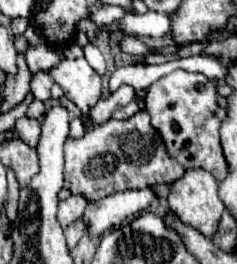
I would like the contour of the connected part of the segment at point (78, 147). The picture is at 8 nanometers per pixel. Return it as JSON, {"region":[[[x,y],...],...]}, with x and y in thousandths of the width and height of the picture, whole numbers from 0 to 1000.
{"region":[[[586,417],[544,455],[451,455],[367,492],[350,523],[274,538],[274,697],[300,735],[359,735],[384,765],[527,720],[603,720],[646,697],[722,697],[781,652],[713,598],[679,515],[629,470],[629,432]]]}

